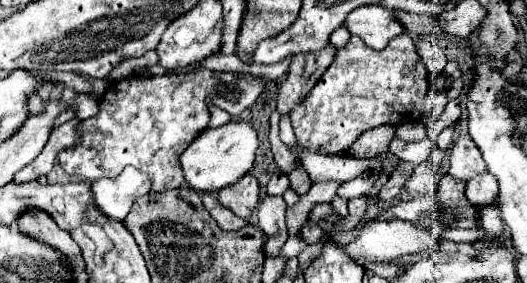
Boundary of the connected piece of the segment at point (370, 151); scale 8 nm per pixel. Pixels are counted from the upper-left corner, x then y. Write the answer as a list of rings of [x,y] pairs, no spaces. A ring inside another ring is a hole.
[[[381,126],[381,128],[373,128],[365,134],[361,134],[357,138],[357,142],[349,148],[347,156],[351,158],[373,158],[379,156],[383,152],[389,150],[389,142],[395,136],[395,128],[393,126]]]

